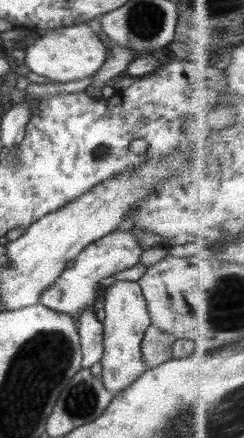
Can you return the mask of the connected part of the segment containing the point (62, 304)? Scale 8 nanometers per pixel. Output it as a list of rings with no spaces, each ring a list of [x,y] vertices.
[[[119,228],[105,236],[85,247],[75,258],[73,267],[65,267],[61,276],[51,284],[51,287],[39,295],[39,303],[53,309],[53,311],[76,317],[81,311],[87,310],[87,307],[95,301],[97,289],[101,286],[99,284],[101,279],[105,279],[107,276],[111,277],[123,269],[129,269],[140,261],[144,250],[141,250],[132,231]]]

